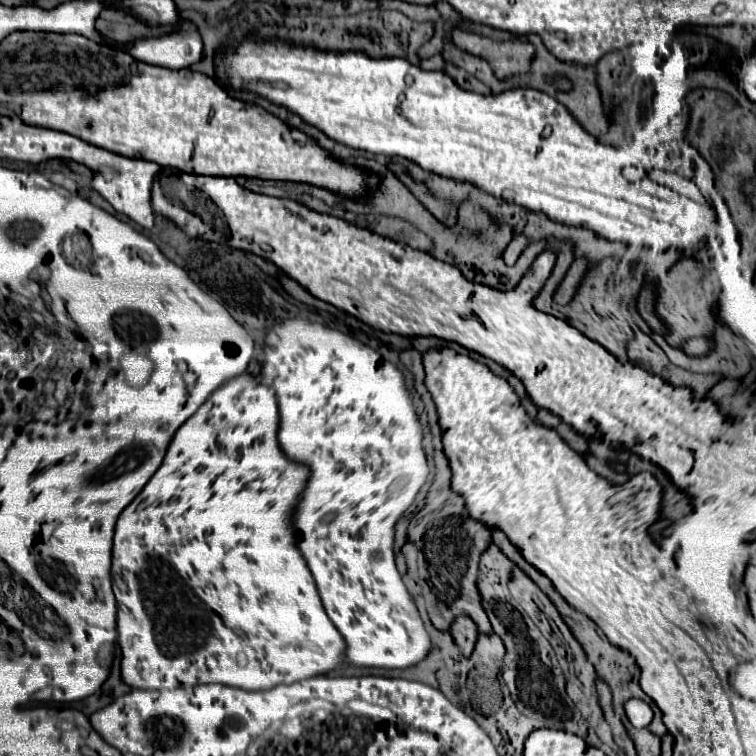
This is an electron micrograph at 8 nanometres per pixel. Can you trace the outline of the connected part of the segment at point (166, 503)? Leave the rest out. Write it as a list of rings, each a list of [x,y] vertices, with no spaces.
[[[241,374],[233,380],[229,380],[227,384],[223,384],[219,390],[215,390],[207,402],[175,432],[171,444],[169,444],[169,450],[165,454],[165,460],[161,464],[161,468],[153,474],[153,478],[145,484],[145,488],[141,490],[141,494],[121,512],[119,520],[117,520],[117,526],[115,526],[115,540],[113,540],[113,566],[111,566],[111,572],[113,572],[113,578],[115,578],[115,584],[113,584],[113,592],[115,592],[115,598],[117,598],[117,604],[119,604],[119,614],[117,614],[117,626],[119,626],[119,644],[121,644],[121,650],[123,650],[123,660],[121,660],[121,676],[123,680],[133,686],[133,688],[145,688],[145,690],[165,690],[165,688],[193,688],[195,684],[209,684],[209,682],[217,682],[217,684],[227,684],[227,686],[235,686],[235,688],[243,688],[243,690],[269,690],[277,684],[293,684],[293,682],[299,682],[299,680],[305,680],[305,678],[311,678],[311,676],[319,676],[319,674],[325,674],[329,670],[333,670],[335,666],[343,664],[343,656],[345,656],[345,642],[339,634],[339,630],[333,626],[333,622],[327,618],[325,610],[323,610],[323,604],[321,604],[321,598],[319,598],[319,592],[315,588],[315,582],[313,582],[313,576],[309,572],[309,568],[305,566],[305,560],[301,556],[301,552],[297,550],[295,546],[295,534],[293,534],[293,526],[291,526],[291,510],[295,508],[297,504],[297,498],[299,494],[303,492],[303,486],[307,482],[307,470],[301,466],[301,464],[295,464],[291,462],[279,448],[277,444],[277,438],[275,438],[275,432],[277,432],[277,422],[279,422],[279,414],[277,414],[277,402],[275,402],[275,392],[273,388],[263,388],[259,386],[257,378],[249,376],[249,374]]]

